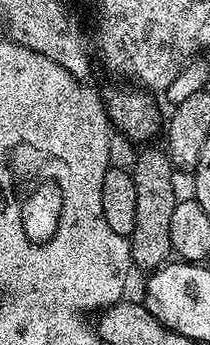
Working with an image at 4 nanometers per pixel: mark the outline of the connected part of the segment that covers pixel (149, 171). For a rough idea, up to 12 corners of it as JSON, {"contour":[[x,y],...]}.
{"contour":[[148,146],[131,165],[138,197],[132,263],[155,270],[173,255],[178,199],[172,157]]}

